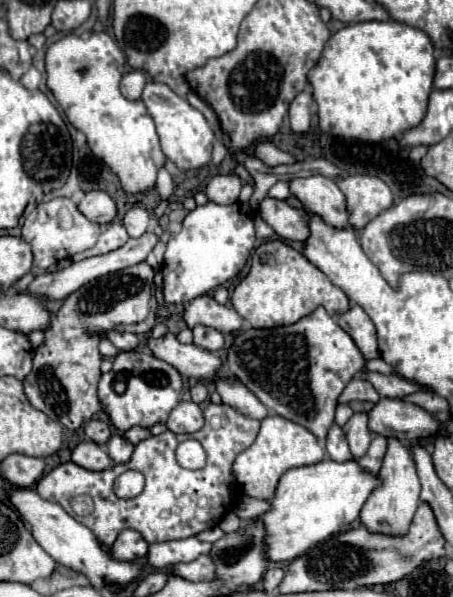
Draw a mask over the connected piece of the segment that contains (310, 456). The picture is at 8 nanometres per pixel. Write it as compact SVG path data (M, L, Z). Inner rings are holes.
M271 415L269 419L261 421L261 431L255 443L237 457L237 463L233 463L233 473L237 475L237 483L241 483L245 495L269 501L273 499L277 483L287 469L313 465L321 459L325 459L325 447L307 427L293 423L285 417Z

